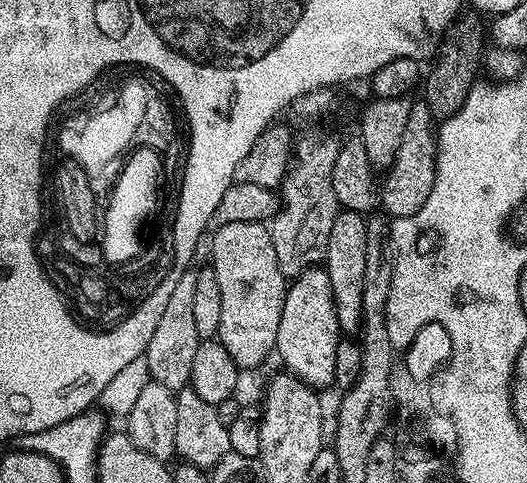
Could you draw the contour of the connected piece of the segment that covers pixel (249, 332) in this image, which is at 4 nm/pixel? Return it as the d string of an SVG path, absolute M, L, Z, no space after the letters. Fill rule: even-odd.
M255 220L231 222L231 226L216 229L212 235L211 270L223 297L219 339L231 358L235 358L238 369L257 368L277 347L287 277L281 272L275 246L264 223Z

